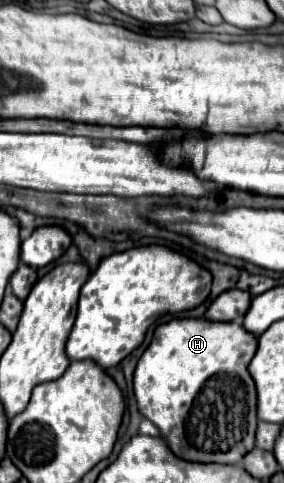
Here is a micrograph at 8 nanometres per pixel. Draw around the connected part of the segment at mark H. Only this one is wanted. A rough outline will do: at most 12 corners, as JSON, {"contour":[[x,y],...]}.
{"contour":[[171,319],[137,363],[139,411],[177,457],[255,447],[257,337]]}

